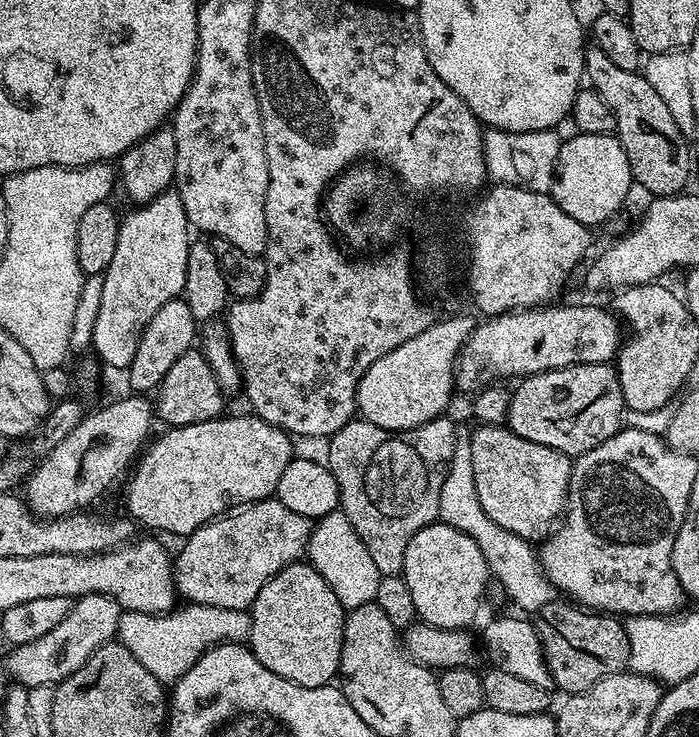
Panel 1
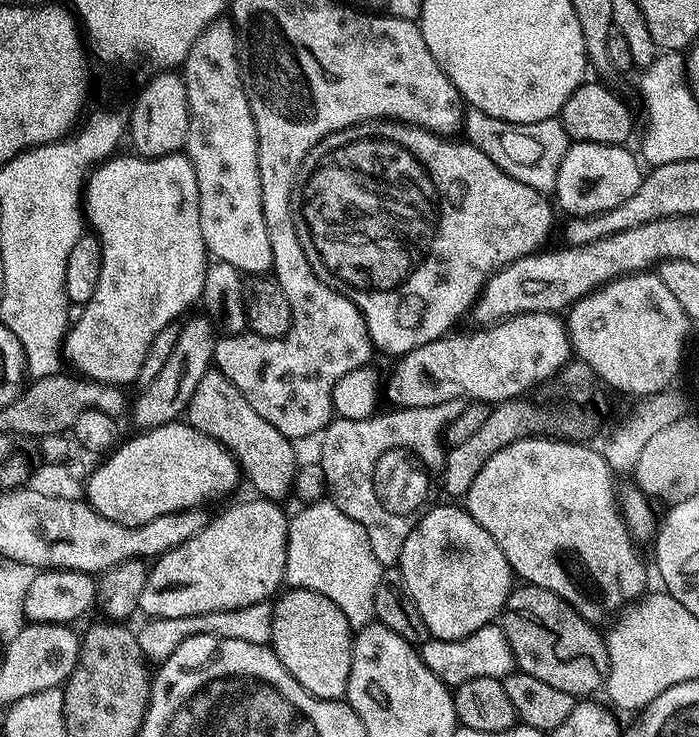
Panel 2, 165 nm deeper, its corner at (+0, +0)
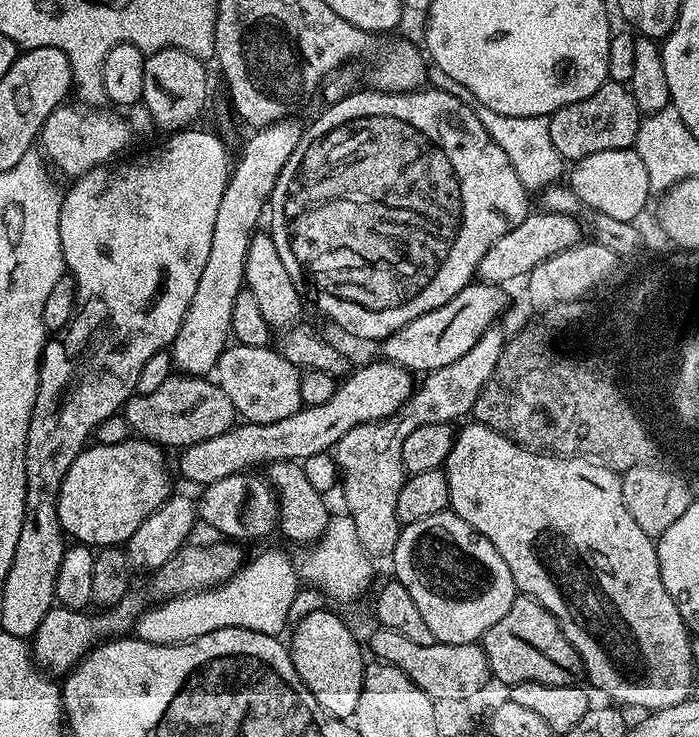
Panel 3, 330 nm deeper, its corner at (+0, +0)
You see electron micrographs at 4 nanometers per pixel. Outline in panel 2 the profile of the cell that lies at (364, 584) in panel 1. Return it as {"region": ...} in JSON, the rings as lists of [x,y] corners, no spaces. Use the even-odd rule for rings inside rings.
{"region":[[[317,500],[307,503],[296,516],[295,514],[289,519],[287,530],[287,552],[286,552],[286,570],[284,571],[285,583],[291,588],[310,589],[315,593],[320,593],[324,597],[334,602],[336,606],[344,615],[349,625],[355,630],[357,628],[364,628],[366,625],[373,623],[375,616],[374,612],[374,593],[378,586],[378,581],[383,572],[383,568],[378,560],[374,556],[374,552],[370,547],[370,540],[366,536],[366,530],[363,530],[362,526],[358,525],[358,522],[350,518],[349,515],[342,513],[335,503],[331,500]]]}

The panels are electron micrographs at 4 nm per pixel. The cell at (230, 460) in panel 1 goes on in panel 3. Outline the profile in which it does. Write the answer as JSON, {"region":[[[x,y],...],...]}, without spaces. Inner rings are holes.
{"region":[[[139,438],[85,447],[66,470],[56,499],[58,522],[65,537],[96,550],[127,545],[134,530],[173,495],[164,455],[165,449],[159,444]]]}

